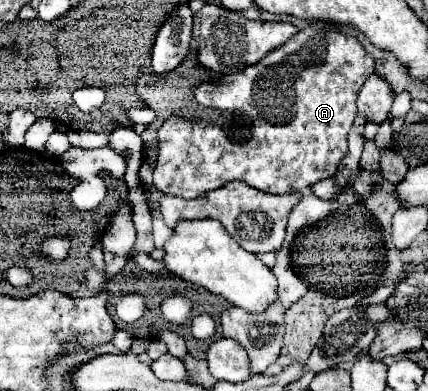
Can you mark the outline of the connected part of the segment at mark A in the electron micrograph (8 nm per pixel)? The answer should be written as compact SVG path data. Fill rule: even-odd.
M308 26L294 34L288 42L268 52L260 62L228 76L220 76L214 82L204 82L196 88L196 102L226 114L226 124L222 122L206 122L206 120L184 120L178 116L170 116L162 128L158 130L158 156L154 168L154 186L164 194L174 194L182 198L198 198L210 190L216 190L232 180L240 180L258 188L260 192L284 194L300 192L302 200L298 208L294 208L288 216L286 238L282 248L276 252L278 260L272 272L278 278L278 298L276 302L260 316L250 316L240 308L228 308L220 314L222 336L238 340L248 356L254 374L262 374L272 362L276 362L282 336L284 336L284 312L290 304L294 304L306 292L306 282L296 274L292 266L292 242L306 226L316 226L326 216L332 216L340 206L350 206L360 200L360 195L351 189L334 201L322 200L312 192L312 184L322 178L330 178L336 174L340 160L348 152L348 132L356 118L356 96L368 76L374 72L374 58L364 52L356 38L342 36L334 30L324 30L322 26Z

